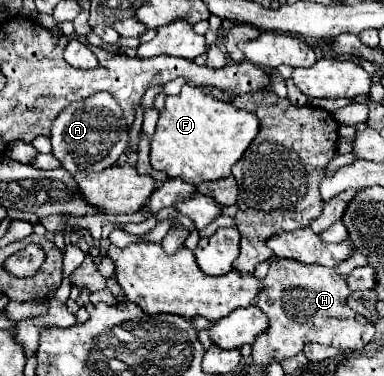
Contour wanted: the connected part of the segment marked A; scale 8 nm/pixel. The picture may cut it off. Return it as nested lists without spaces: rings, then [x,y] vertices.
[[[97,92],[87,100],[69,104],[51,126],[51,154],[61,162],[65,170],[75,172],[99,172],[115,164],[127,146],[127,126],[119,104],[107,94]]]

